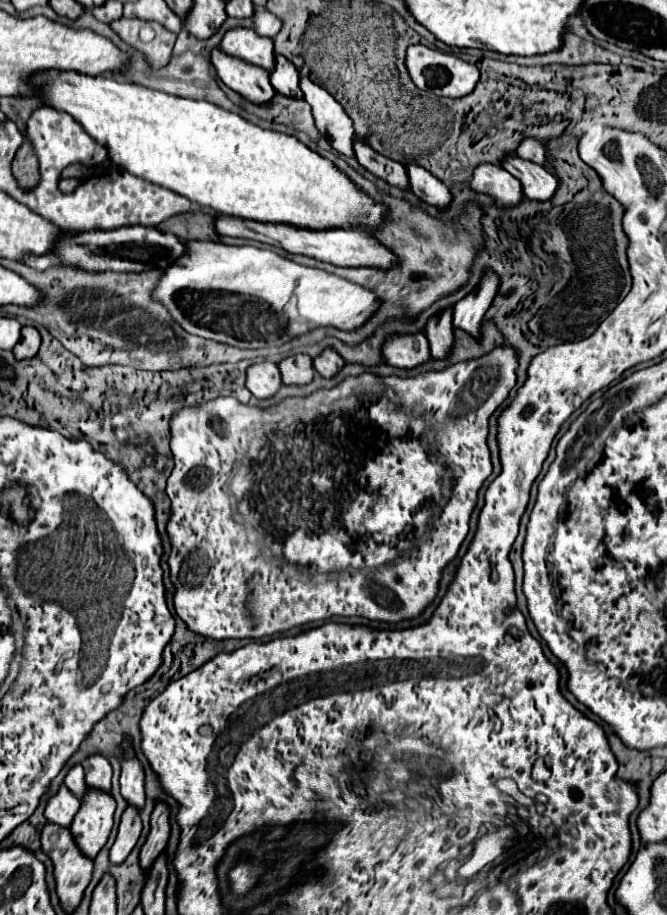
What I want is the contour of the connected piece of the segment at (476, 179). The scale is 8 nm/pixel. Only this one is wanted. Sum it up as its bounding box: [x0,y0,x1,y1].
[471,164,523,208]

